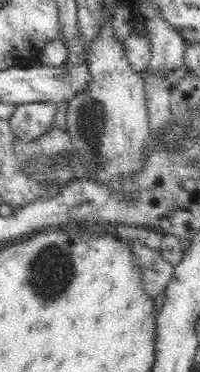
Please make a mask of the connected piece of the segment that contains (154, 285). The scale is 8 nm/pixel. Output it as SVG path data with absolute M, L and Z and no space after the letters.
M130 240L130 242L132 243L132 252L134 252L134 258L136 258L136 264L140 268L141 283L145 292L154 299L157 294L166 290L166 286L173 278L175 266L167 262L160 252L139 244L139 241L133 242L133 240Z

